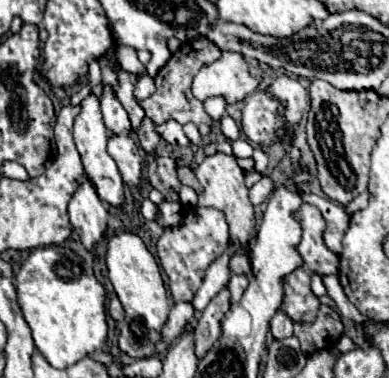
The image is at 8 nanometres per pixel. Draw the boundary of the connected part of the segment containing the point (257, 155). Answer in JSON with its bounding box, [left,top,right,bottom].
[246,148,268,174]

